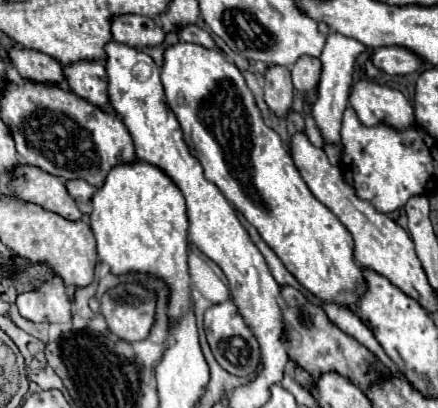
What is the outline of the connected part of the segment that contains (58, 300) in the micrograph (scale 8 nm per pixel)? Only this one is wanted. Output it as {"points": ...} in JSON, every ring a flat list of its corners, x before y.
{"points":[[52,277,50,283,40,285,36,291,18,295,16,305,20,315,34,323,68,323,72,315,72,305,64,293,64,283,58,277]]}

